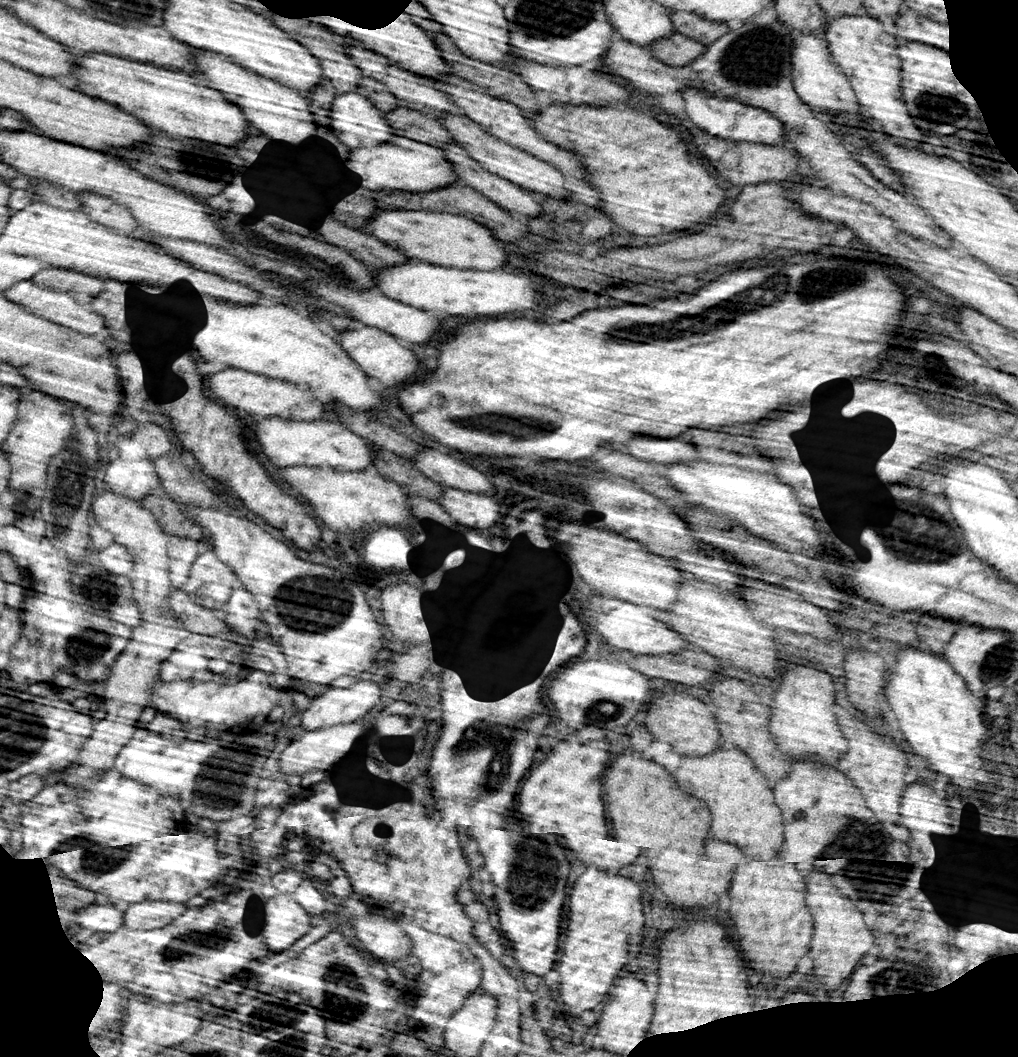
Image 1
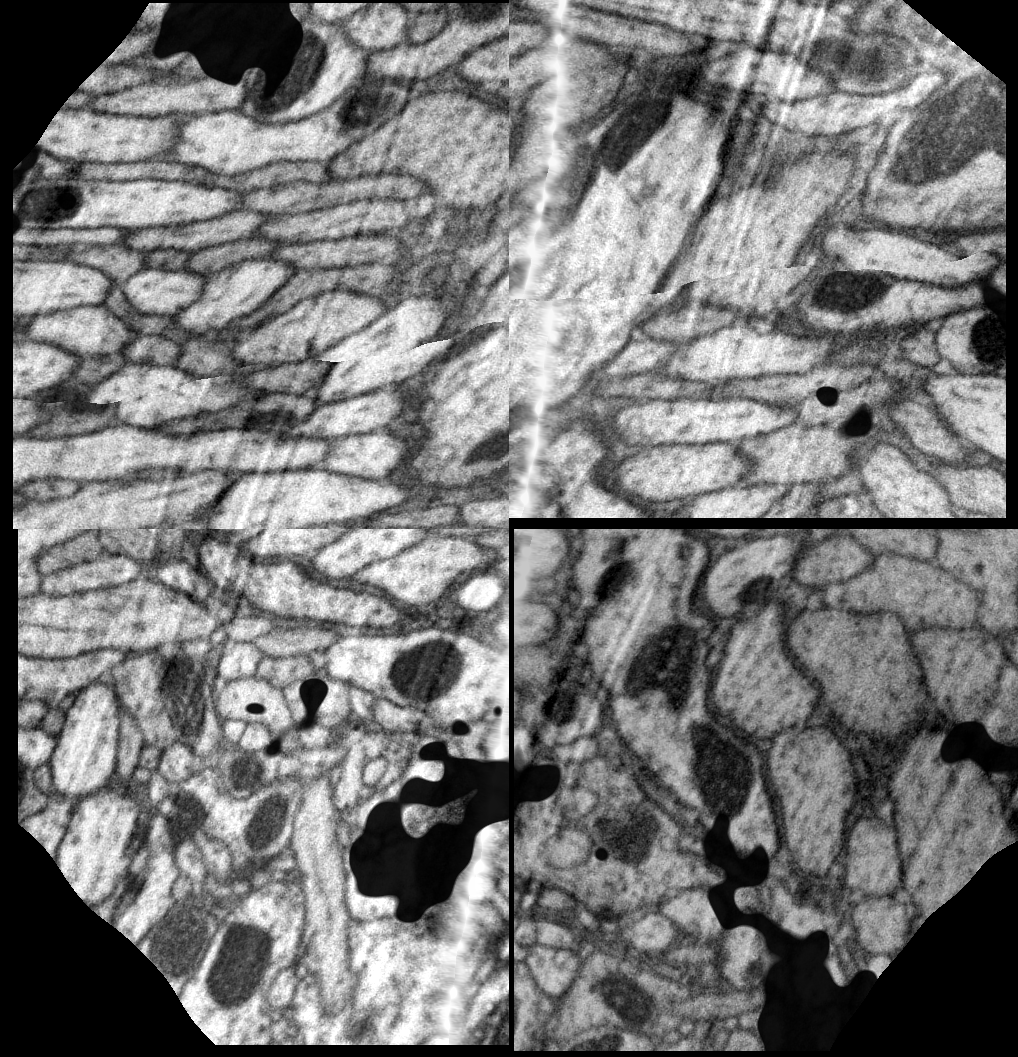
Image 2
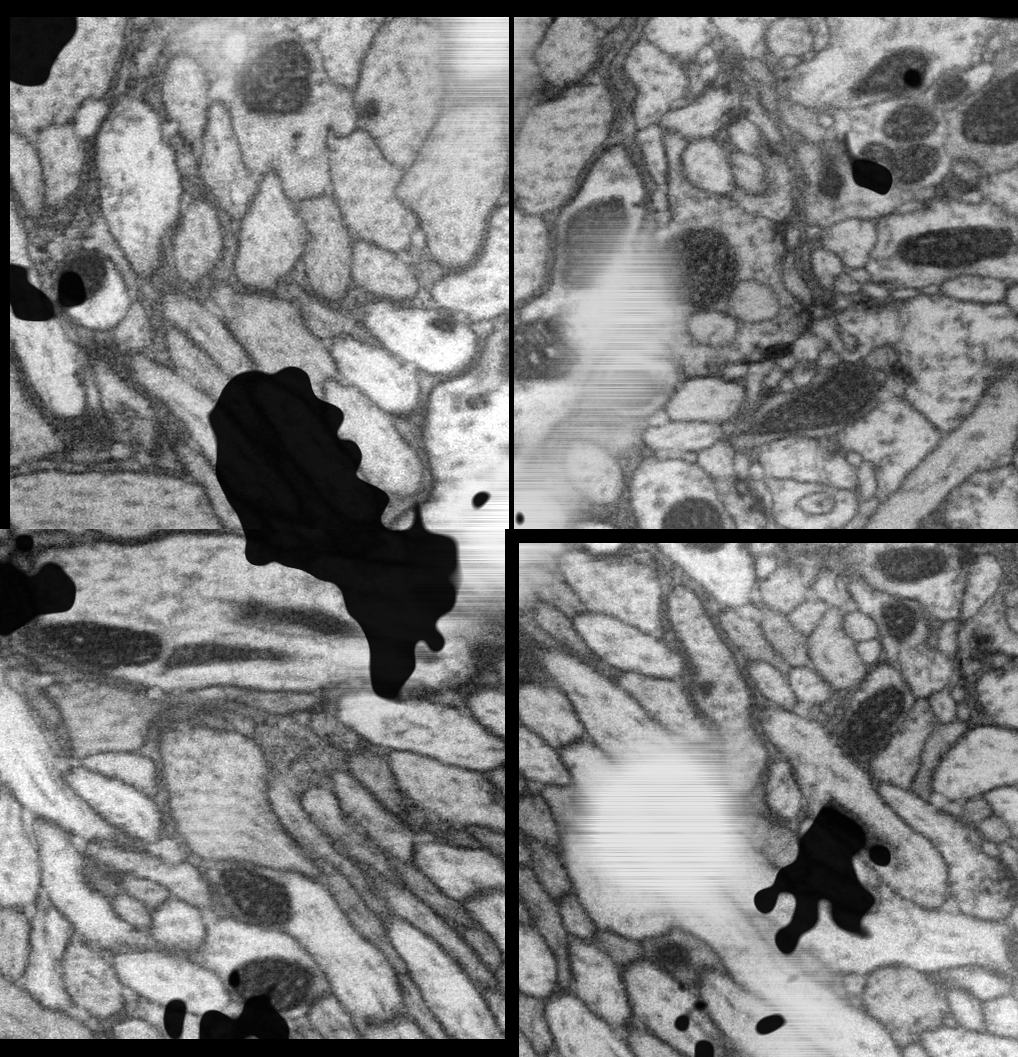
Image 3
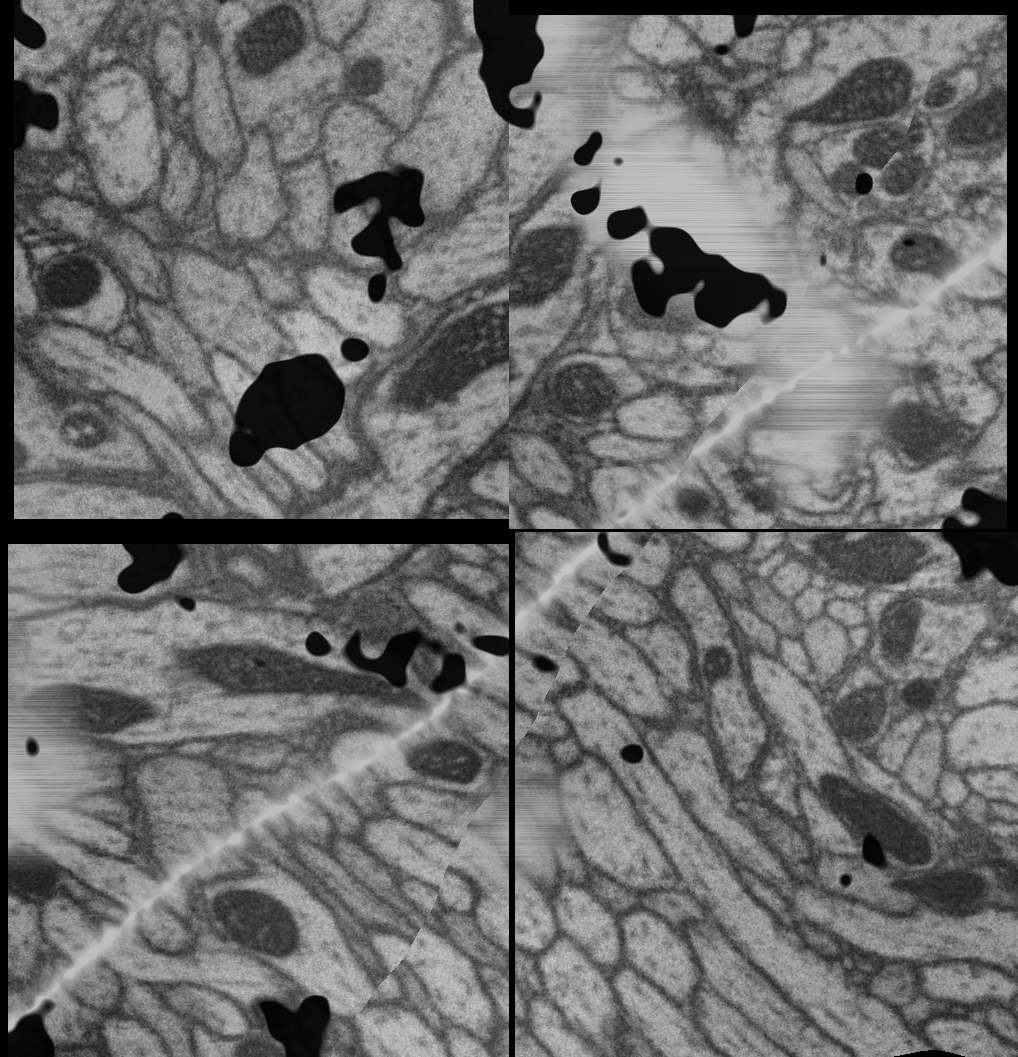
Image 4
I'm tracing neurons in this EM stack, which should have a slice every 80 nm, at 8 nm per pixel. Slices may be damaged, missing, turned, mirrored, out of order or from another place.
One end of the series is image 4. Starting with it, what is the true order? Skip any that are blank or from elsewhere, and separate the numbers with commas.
4, 3, 2, 1

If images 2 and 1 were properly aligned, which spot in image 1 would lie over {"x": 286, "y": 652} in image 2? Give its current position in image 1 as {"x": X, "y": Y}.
{"x": 193, "y": 498}

